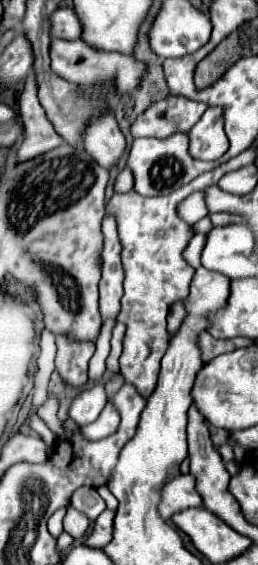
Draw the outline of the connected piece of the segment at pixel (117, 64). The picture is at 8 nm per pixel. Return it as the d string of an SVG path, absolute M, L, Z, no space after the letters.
M53 39L49 47L49 57L51 57L51 69L63 77L69 83L75 85L97 85L103 83L107 77L115 77L117 81L117 97L123 93L129 93L139 87L139 81L143 77L145 65L135 61L135 57L121 55L121 53L101 53L91 47L87 47L83 41L65 41L65 39Z

